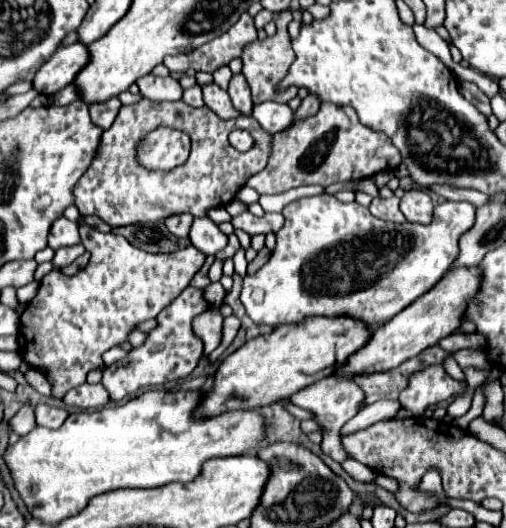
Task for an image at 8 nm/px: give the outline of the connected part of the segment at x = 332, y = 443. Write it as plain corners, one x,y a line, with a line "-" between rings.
327,377
327,379
321,379
301,391
297,391
295,395
291,395
289,399
291,403
303,407
303,409
309,409
313,415
315,415
315,421
327,429
327,433
323,435
323,443
321,443
321,449
329,455
335,461
342,463
349,458
345,452
343,445
339,442
340,434
339,429
349,421
353,419
359,409
363,407
365,403
365,395
363,391
353,383
353,381
345,381
345,379
335,379
335,377

